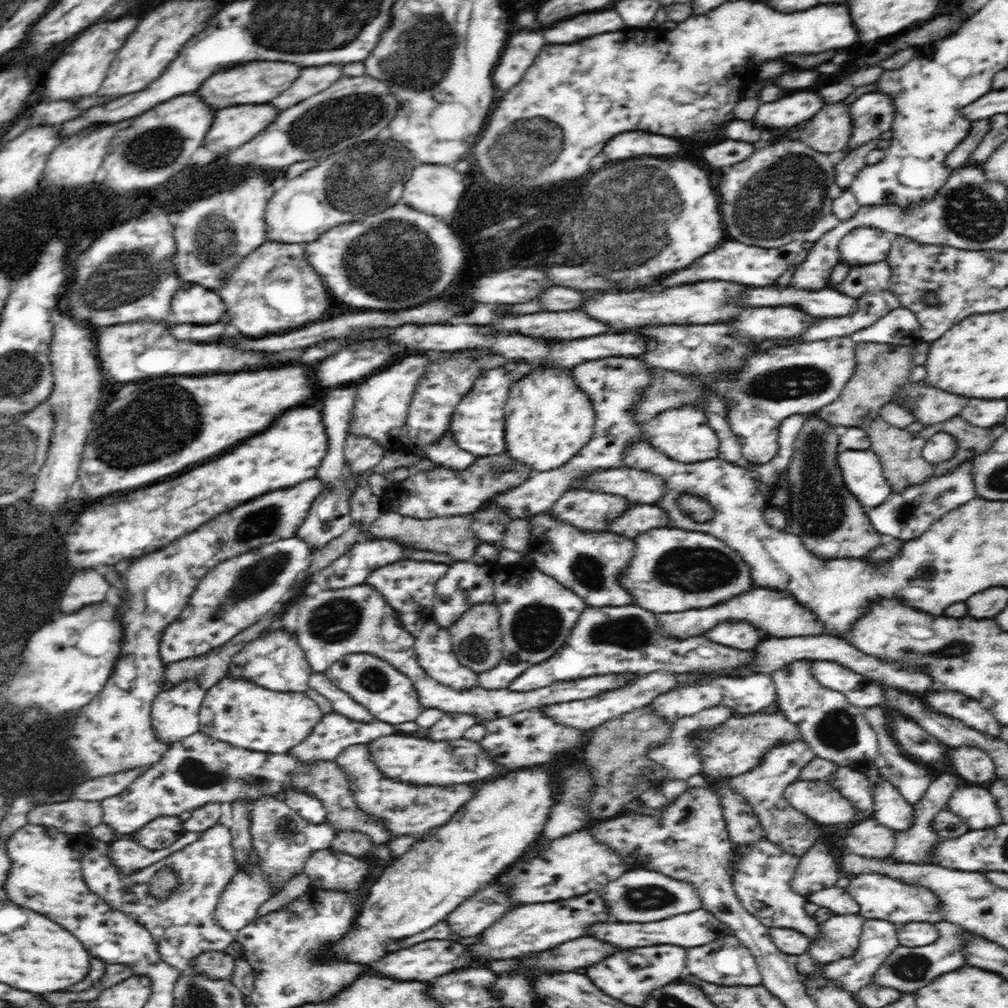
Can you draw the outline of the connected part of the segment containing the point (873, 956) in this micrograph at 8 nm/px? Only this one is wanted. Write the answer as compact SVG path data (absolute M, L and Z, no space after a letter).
M865 920L864 930L862 930L862 938L860 938L860 946L856 948L858 952L850 958L842 958L836 962L826 964L822 970L818 970L818 975L824 977L828 981L832 981L838 988L843 988L846 992L854 995L866 984L870 984L874 972L878 966L884 964L886 956L898 946L898 940L896 940L896 926L890 924L890 922L882 922L882 920Z

